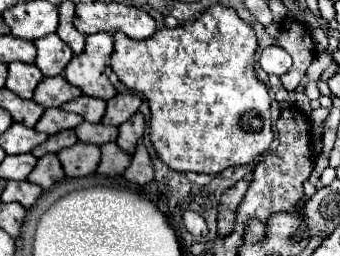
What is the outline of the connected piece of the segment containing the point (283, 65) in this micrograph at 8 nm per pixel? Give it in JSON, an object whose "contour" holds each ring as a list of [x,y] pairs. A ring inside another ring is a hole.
{"contour":[[[270,45],[260,55],[260,67],[270,75],[282,75],[292,67],[292,57],[282,47]]]}

